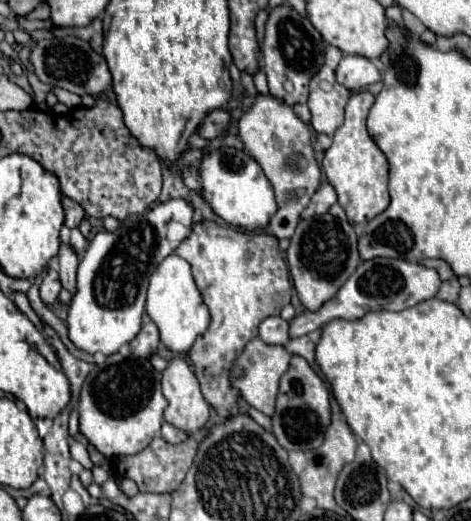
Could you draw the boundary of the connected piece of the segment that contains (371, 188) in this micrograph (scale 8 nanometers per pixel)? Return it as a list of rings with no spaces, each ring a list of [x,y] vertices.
[[[357,92],[349,98],[345,106],[345,122],[335,130],[333,144],[325,152],[325,158],[323,158],[323,172],[327,180],[333,184],[339,204],[345,210],[351,224],[365,224],[389,206],[387,158],[371,140],[365,128],[365,120],[373,102],[375,98],[369,92]]]

